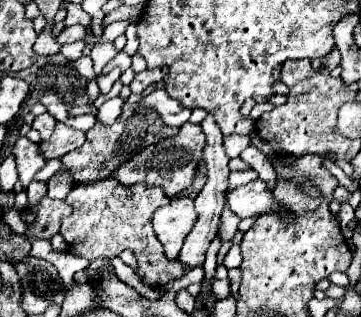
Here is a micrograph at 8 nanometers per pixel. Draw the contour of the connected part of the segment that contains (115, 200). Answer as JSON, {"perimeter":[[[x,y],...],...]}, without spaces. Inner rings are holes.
{"perimeter":[[[99,179],[93,183],[75,185],[65,201],[73,205],[73,215],[65,217],[61,225],[61,235],[67,241],[69,253],[93,261],[113,259],[129,249],[137,257],[137,275],[141,283],[153,289],[163,287],[189,273],[187,265],[177,259],[169,261],[165,257],[163,245],[159,245],[159,239],[155,237],[155,231],[151,227],[155,209],[167,203],[167,195],[161,189],[147,189],[143,185],[123,187],[117,181]],[[149,275],[153,275],[153,279]]]}

